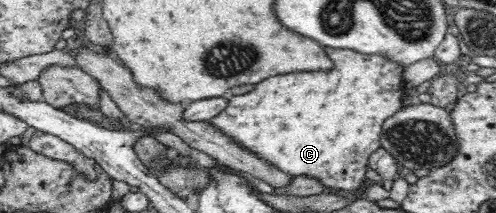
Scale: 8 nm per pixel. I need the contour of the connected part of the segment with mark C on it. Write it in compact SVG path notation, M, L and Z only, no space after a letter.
M322 46L322 48L327 54L327 57L332 61L331 68L315 71L294 71L272 75L270 78L262 79L262 82L255 84L255 87L253 87L249 93L235 96L230 95L229 107L220 115L217 115L217 117L212 118L209 123L215 125L215 127L227 133L230 137L235 138L235 140L241 143L246 149L257 153L260 157L263 157L263 159L267 159L268 163L273 163L285 173L293 174L293 177L298 175L313 176L313 178L319 178L321 184L325 184L328 191L345 189L345 191L356 192L369 182L365 177L365 172L367 170L366 168L369 167L368 163L371 153L381 148L381 146L379 146L379 140L383 123L403 108L402 98L405 92L405 86L402 82L402 73L404 67L403 64L395 62L391 60L389 56L383 56L383 54L366 54L352 50L351 48L345 49L329 46Z

